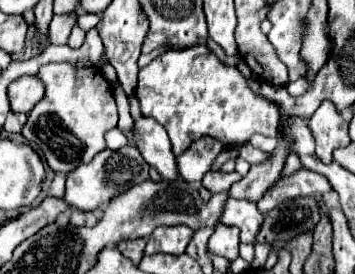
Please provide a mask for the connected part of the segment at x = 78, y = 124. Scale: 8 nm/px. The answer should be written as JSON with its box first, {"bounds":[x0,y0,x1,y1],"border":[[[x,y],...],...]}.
{"bounds":[22,62,118,174],"border":[[[66,62],[42,66],[36,76],[44,82],[46,94],[30,112],[22,134],[32,146],[40,148],[54,172],[68,174],[106,148],[104,134],[118,124],[112,86],[98,68],[74,68]]]}

